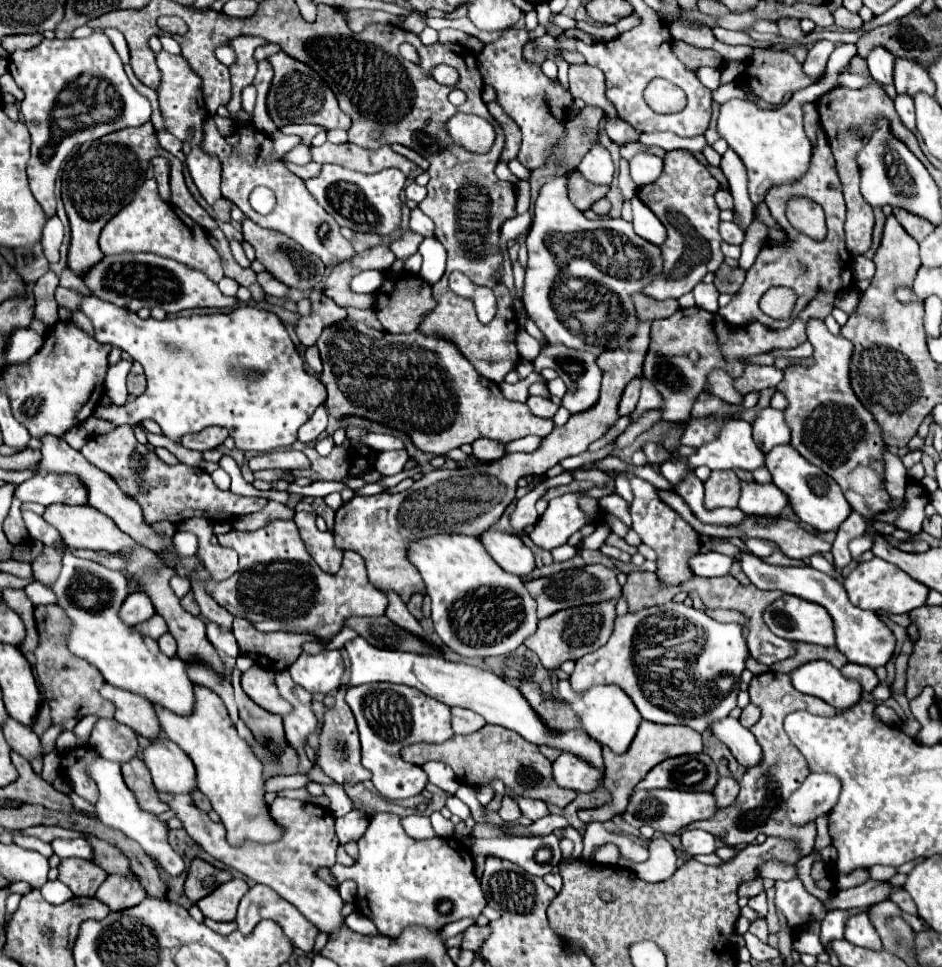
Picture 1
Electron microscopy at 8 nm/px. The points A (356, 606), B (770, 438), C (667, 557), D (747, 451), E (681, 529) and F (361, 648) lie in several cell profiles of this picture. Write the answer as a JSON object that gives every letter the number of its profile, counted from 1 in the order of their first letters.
{"A":1,"B":2,"C":3,"D":4,"E":3,"F":5}

